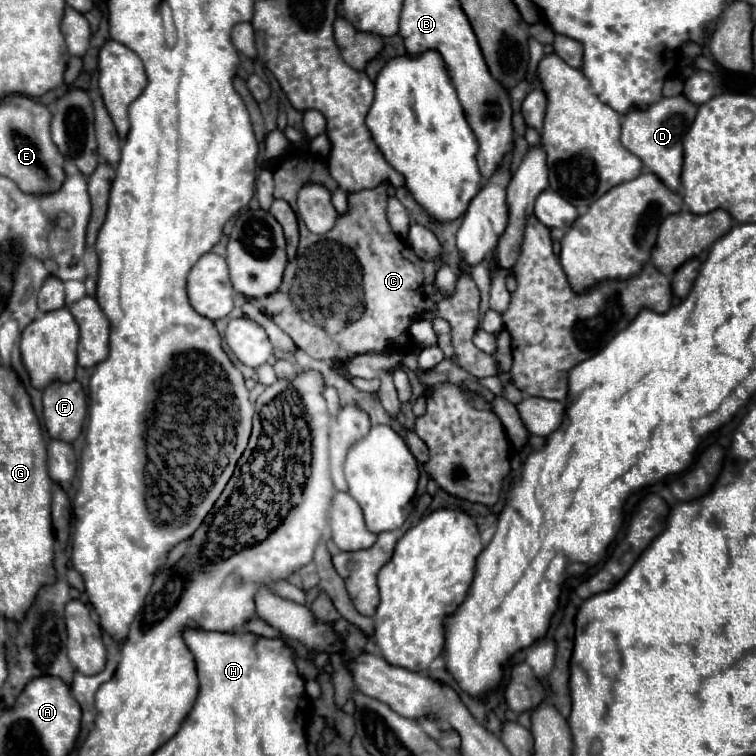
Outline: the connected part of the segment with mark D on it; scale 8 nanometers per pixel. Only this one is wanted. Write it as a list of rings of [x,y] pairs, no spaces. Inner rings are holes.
[[[683,94],[679,96],[663,96],[657,102],[649,104],[645,110],[639,106],[633,106],[625,116],[621,124],[621,142],[623,146],[639,156],[643,164],[657,174],[667,188],[673,192],[679,190],[679,178],[681,178],[681,166],[683,166],[683,136],[689,130],[691,122],[695,120],[697,106],[691,104]]]

